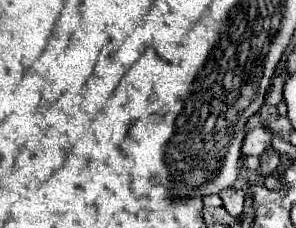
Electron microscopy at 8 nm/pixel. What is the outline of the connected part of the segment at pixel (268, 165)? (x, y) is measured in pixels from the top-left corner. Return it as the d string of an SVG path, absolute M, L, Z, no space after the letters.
M266 149L260 159L262 159L262 165L260 165L258 173L272 173L280 163L280 155L274 149Z

